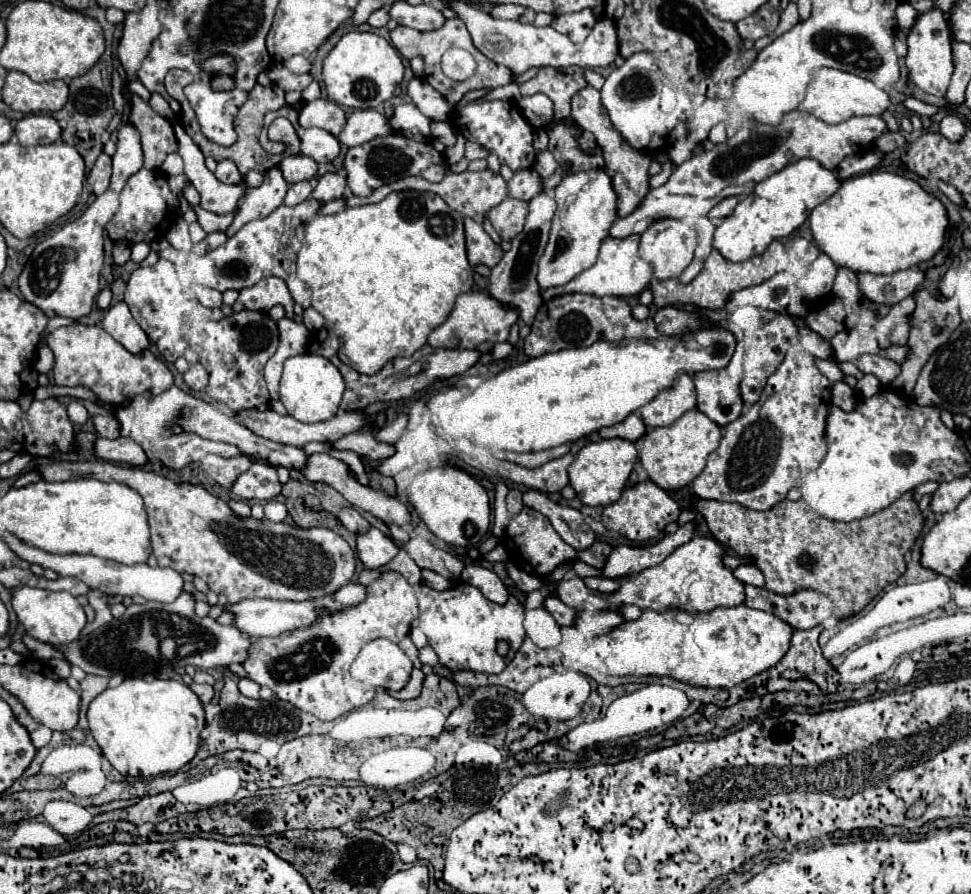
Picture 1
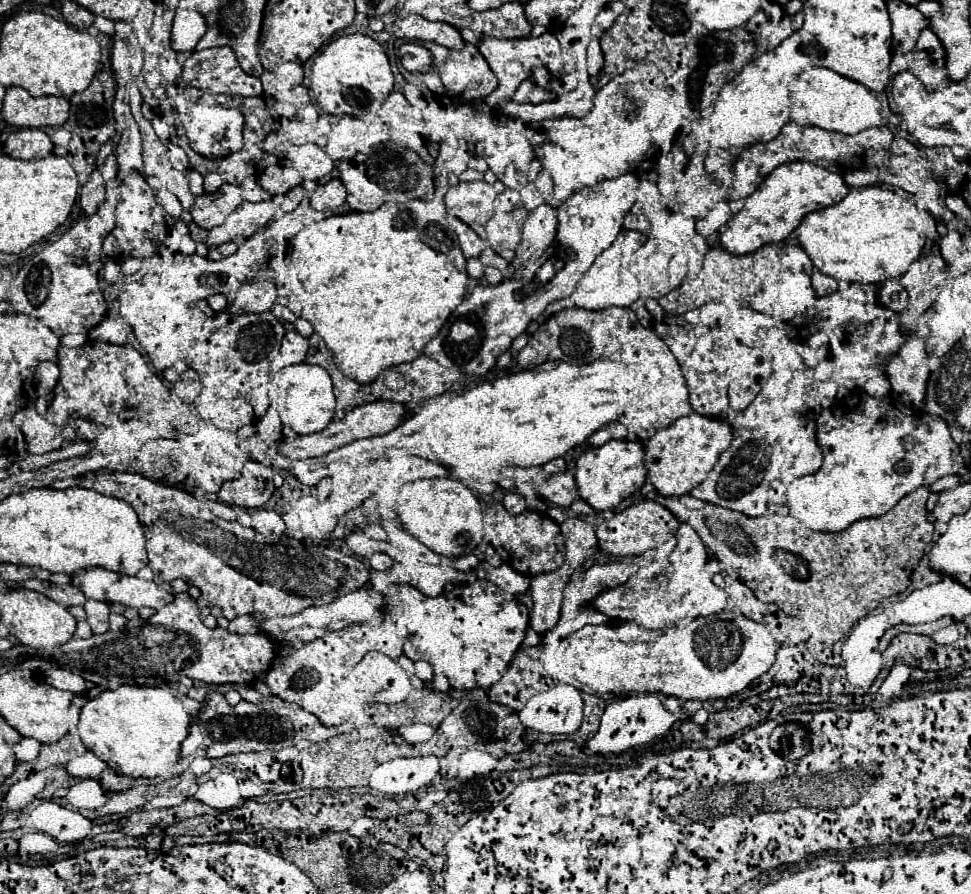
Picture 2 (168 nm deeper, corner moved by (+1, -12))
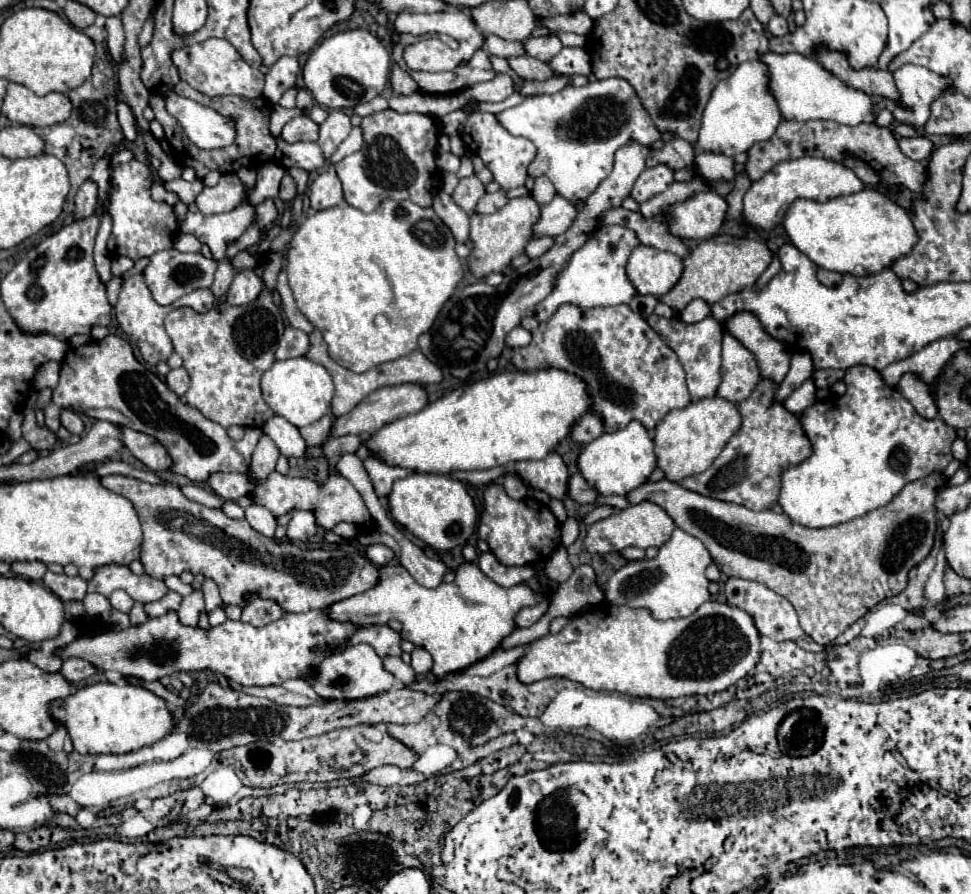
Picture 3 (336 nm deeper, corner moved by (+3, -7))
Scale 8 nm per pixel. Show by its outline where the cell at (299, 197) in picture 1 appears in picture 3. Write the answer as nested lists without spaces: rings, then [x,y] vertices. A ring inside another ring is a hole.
[[[284,175],[282,183],[280,183],[280,199],[282,201],[292,201],[296,195],[296,183],[290,175]]]

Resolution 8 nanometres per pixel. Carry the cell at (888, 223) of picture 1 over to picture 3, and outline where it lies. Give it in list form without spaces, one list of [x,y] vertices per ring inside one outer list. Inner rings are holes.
[[[862,189],[826,203],[796,199],[796,203],[786,211],[784,229],[792,243],[818,267],[858,277],[876,275],[888,269],[918,243],[910,213],[876,189]]]

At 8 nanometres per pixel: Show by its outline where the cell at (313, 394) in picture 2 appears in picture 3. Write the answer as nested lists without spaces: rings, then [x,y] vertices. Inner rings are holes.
[[[296,357],[296,359],[276,361],[262,375],[262,395],[276,415],[282,415],[294,427],[306,427],[330,413],[334,383],[330,373],[322,365],[310,361],[308,357]]]

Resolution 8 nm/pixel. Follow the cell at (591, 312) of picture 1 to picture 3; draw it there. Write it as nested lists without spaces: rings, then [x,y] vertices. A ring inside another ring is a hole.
[[[562,305],[548,321],[540,323],[538,329],[532,331],[530,345],[514,349],[512,363],[522,371],[558,367],[582,377],[588,385],[590,395],[594,397],[592,411],[602,415],[608,431],[624,429],[630,421],[640,421],[648,431],[652,431],[668,411],[684,409],[690,403],[684,369],[680,367],[676,353],[628,305],[594,307],[594,309],[582,309],[578,305]]]

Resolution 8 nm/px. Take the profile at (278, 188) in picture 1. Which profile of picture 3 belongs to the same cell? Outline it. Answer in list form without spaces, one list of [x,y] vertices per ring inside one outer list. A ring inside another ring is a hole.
[[[244,201],[236,209],[220,215],[202,215],[194,203],[188,207],[188,215],[182,223],[182,233],[196,235],[212,251],[214,259],[224,259],[226,243],[236,241],[256,221],[256,209]]]

